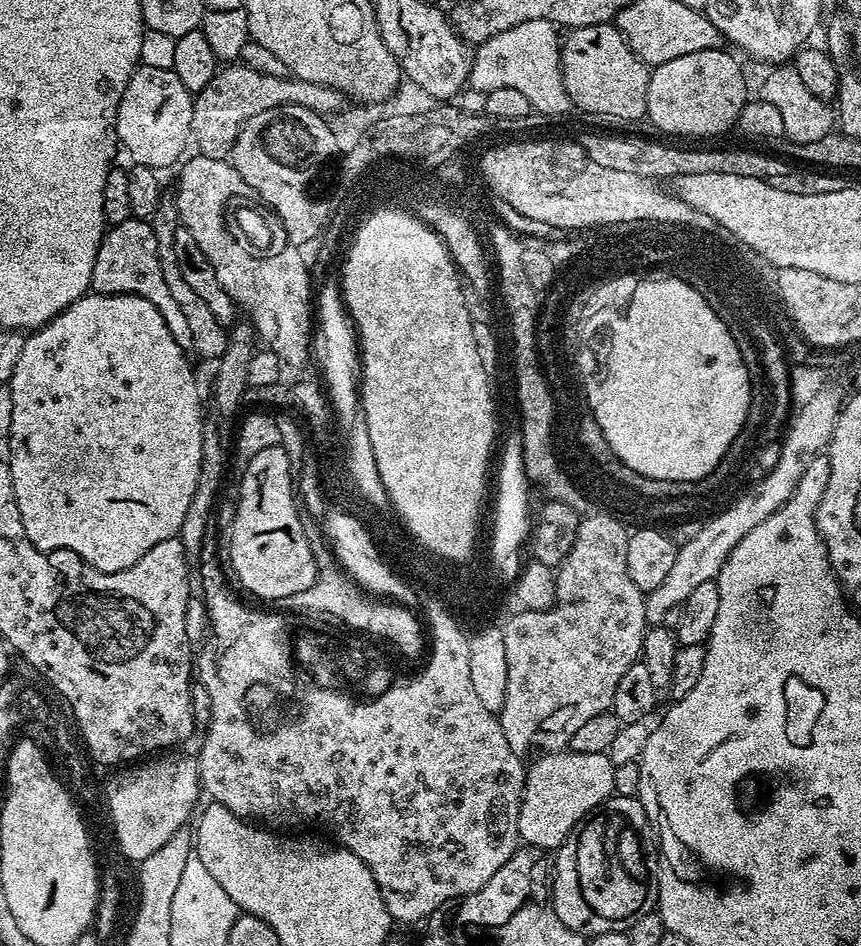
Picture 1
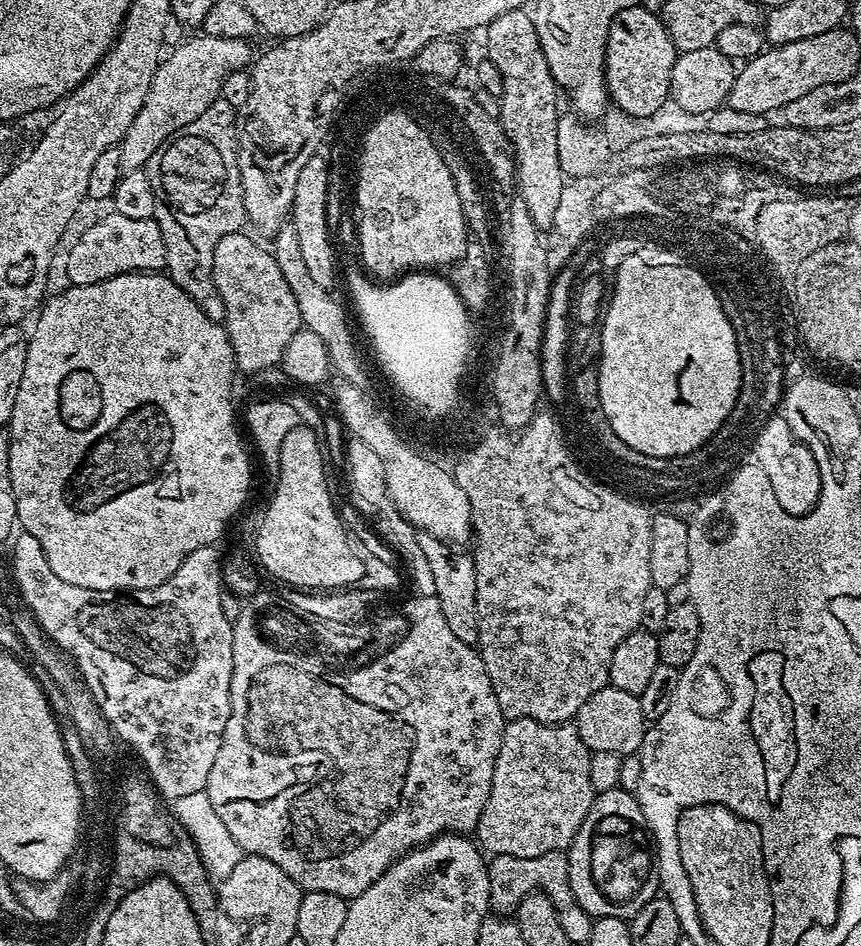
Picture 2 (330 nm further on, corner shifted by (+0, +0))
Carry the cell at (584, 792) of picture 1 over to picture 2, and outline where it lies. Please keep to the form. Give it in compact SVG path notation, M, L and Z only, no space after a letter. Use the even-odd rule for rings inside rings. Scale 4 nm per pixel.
M514 720L505 723L494 782L475 835L485 853L492 856L534 858L547 852L567 849L592 808L594 793L590 786L590 753L575 727L565 722L559 726L540 724L536 720Z

